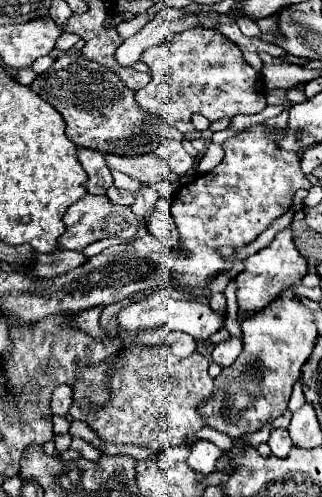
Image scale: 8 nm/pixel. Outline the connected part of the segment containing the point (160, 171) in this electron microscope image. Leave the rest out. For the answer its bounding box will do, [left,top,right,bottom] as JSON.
[104,155,182,183]

